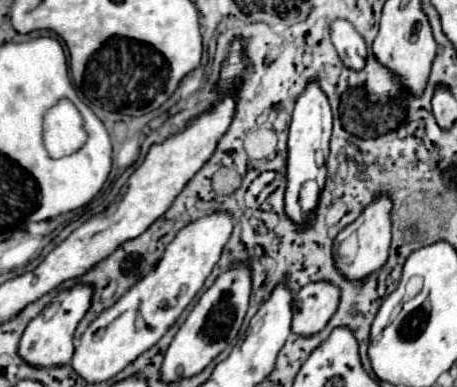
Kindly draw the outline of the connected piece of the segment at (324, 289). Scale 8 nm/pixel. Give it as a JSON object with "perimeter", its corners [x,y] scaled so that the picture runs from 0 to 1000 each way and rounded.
{"perimeter":[[[676,731],[641,767],[637,855],[650,866],[689,866],[729,819],[742,783],[742,752],[724,731]]]}

